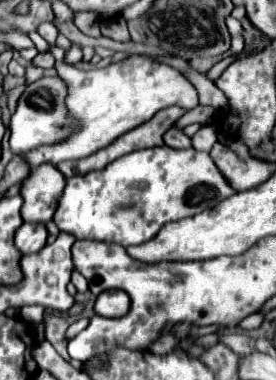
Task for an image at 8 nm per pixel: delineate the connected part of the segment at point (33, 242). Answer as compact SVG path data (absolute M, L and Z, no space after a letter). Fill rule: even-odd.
M24 223L16 231L16 247L26 255L26 253L38 253L46 245L46 225L44 223Z

